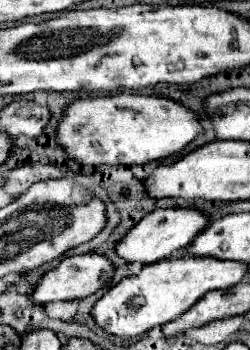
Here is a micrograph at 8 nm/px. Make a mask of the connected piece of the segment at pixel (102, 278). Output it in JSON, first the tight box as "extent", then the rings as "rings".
{"extent":[30,254,114,304],"rings":[[[82,254],[82,256],[64,256],[58,266],[48,270],[34,286],[30,298],[34,304],[46,304],[56,300],[74,300],[74,298],[86,298],[94,294],[96,290],[104,288],[114,274],[114,266],[100,254]]]}

